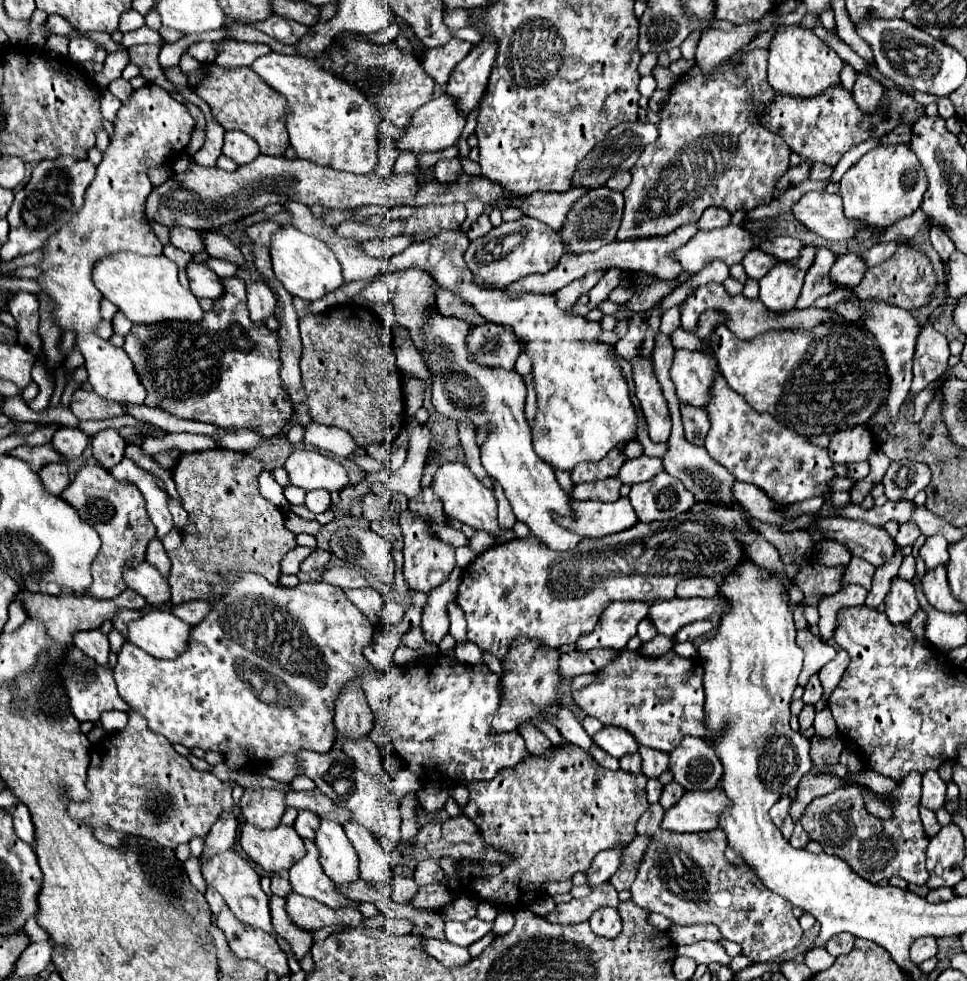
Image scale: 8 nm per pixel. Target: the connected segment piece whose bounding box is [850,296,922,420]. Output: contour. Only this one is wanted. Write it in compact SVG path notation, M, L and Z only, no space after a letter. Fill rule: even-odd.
M854 296L850 298L852 302L862 304L868 310L868 318L864 320L866 328L874 334L880 350L884 352L884 360L888 364L888 372L890 372L890 398L888 398L888 418L896 420L908 390L910 390L910 382L912 382L912 358L914 358L914 350L916 350L916 338L920 334L922 324L908 312L908 310L900 310L900 308L888 308L888 304L864 304L860 300L856 300Z

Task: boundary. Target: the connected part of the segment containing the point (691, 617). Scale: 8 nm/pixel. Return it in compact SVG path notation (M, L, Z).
M674 598L674 600L658 600L650 606L650 620L656 626L658 634L674 636L682 626L696 620L712 620L720 616L726 608L726 602L716 598Z

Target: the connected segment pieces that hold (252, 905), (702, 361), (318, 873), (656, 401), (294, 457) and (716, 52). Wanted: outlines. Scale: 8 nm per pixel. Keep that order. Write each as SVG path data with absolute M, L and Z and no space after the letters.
M228 850L228 852L222 852L220 856L214 856L212 860L208 860L208 864L204 866L202 870L204 874L204 880L206 880L206 886L214 888L216 892L222 894L222 898L228 902L228 908L234 912L234 916L244 922L244 924L250 924L250 926L256 926L256 928L262 928L266 932L272 932L274 938L278 940L280 948L286 952L286 954L292 954L292 948L290 944L278 936L272 928L272 922L270 922L270 908L268 908L268 896L262 892L260 888L260 876L254 872L254 868L250 866L248 860L240 858L234 850Z
M676 350L670 378L682 404L706 408L710 404L710 390L716 378L716 358L704 352Z
M304 840L304 844L308 850L306 856L290 868L292 892L320 900L322 904L326 904L328 908L334 908L334 910L344 908L344 906L356 908L360 902L350 900L344 894L340 894L336 884L332 880L328 880L328 876L324 876L324 870L320 868L320 862L318 862L318 850L316 850L314 842Z
M636 356L630 360L636 380L636 396L642 404L644 418L648 422L648 434L652 442L668 442L670 436L670 414L666 400L662 396L660 384L654 378L654 368L650 358Z
M296 450L286 460L284 468L290 478L290 484L306 492L316 488L326 488L332 492L342 490L350 484L346 470L338 462L328 456L322 456L316 450Z
M748 20L740 26L732 26L730 30L710 28L702 34L700 46L696 50L696 64L704 68L704 72L710 72L716 68L716 64L734 52L738 52L742 46L750 44L760 32L760 20Z

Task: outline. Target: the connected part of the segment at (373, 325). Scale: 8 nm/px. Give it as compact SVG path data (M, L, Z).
M350 302L346 306L336 306L330 312L308 314L300 318L300 334L304 344L300 360L302 386L306 392L304 404L308 406L312 422L346 430L354 438L356 446L366 448L370 444L392 444L406 424L402 374L396 368L394 350L380 342L380 326L376 314L370 308L362 308Z

